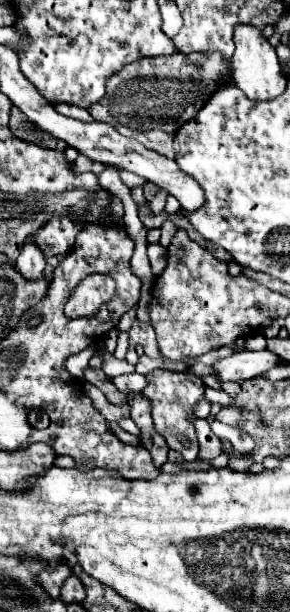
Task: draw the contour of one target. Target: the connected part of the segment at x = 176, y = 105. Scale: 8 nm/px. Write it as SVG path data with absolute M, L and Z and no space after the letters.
M194 52L194 54L172 54L172 56L158 56L158 58L142 58L138 62L132 62L130 66L124 66L122 72L110 78L106 86L106 94L100 102L88 108L88 112L94 116L98 122L106 122L120 128L128 130L138 130L148 136L148 146L168 158L174 158L174 148L172 148L172 136L182 126L188 122L200 106L206 102L206 98L212 94L214 86L218 86L218 80L222 74L230 74L230 64L222 58L222 54L216 52Z

